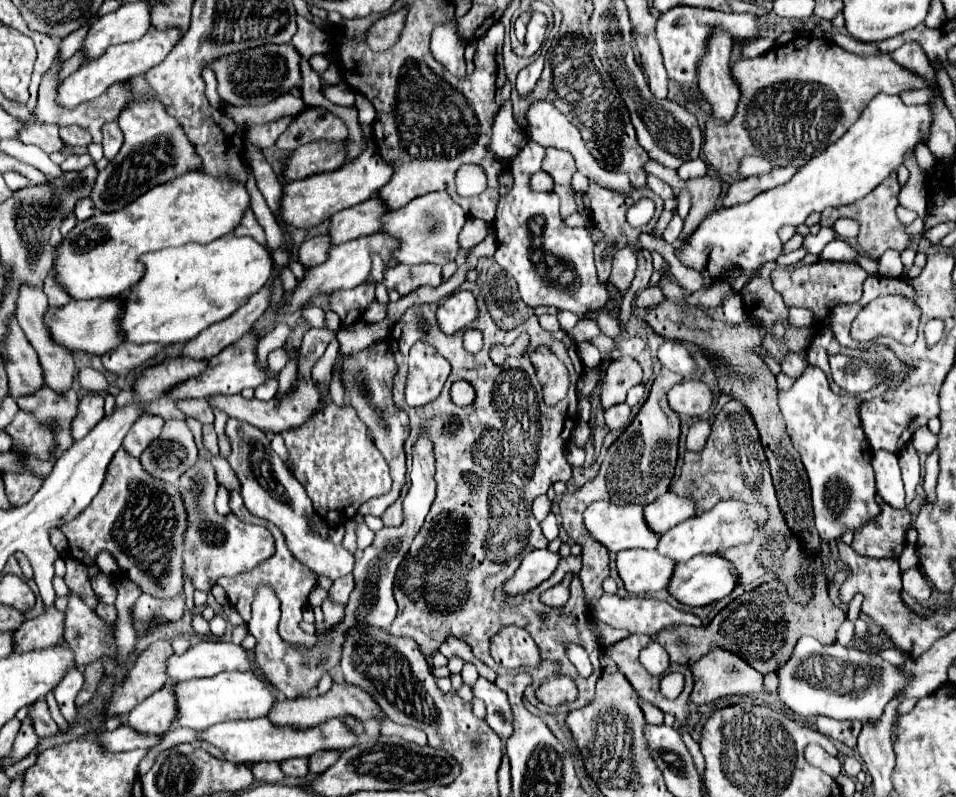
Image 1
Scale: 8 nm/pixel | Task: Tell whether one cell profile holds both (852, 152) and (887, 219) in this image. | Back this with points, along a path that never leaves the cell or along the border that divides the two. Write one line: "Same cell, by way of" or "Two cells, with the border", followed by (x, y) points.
Two cells, with the border (823, 213), (825, 208), (828, 207), (844, 207), (844, 205), (857, 203), (857, 200), (869, 195), (869, 192), (877, 188), (887, 176), (896, 173)

